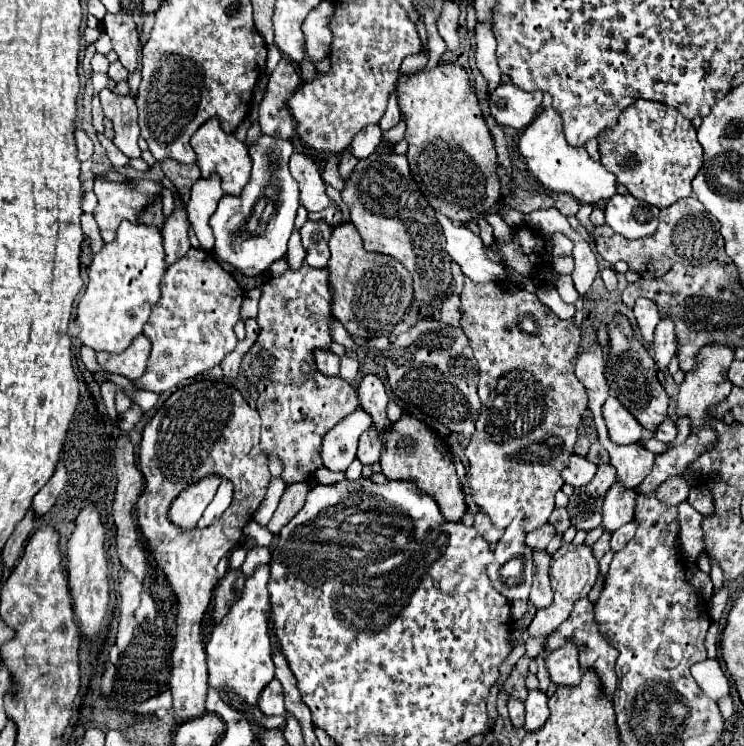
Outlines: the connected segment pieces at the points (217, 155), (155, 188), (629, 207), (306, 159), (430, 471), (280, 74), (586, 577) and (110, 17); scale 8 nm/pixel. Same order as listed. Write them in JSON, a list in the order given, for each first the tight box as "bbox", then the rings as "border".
[{"bbox":[191,118,251,194],"border":[[[209,118],[193,136],[191,136],[191,146],[197,154],[197,166],[201,170],[201,176],[211,176],[213,172],[221,176],[221,188],[225,194],[239,194],[243,186],[247,184],[251,176],[251,158],[247,152],[247,146],[239,142],[233,134],[225,134],[219,126],[219,118]]]},{"bbox":[93,174,161,242],"border":[[[103,174],[95,176],[95,184],[93,184],[93,190],[97,194],[97,208],[93,210],[93,216],[99,224],[99,230],[101,230],[101,238],[103,242],[111,242],[115,238],[115,232],[119,228],[119,224],[123,220],[129,220],[129,222],[137,222],[139,214],[153,202],[161,202],[161,184],[159,182],[153,182],[149,178],[131,178],[131,180],[123,180],[123,182],[113,182],[113,180],[107,180]]]},{"bbox":[605,194,659,238],"border":[[[615,194],[607,200],[605,222],[625,238],[643,238],[657,230],[659,208],[637,200],[631,194]]]},{"bbox":[289,154,331,212],"border":[[[293,154],[289,160],[291,176],[299,182],[299,204],[307,212],[325,210],[331,200],[325,194],[325,182],[321,180],[319,166],[311,156]]]},{"bbox":[381,416,467,522],"border":[[[401,416],[395,424],[391,424],[383,434],[383,452],[381,452],[381,472],[387,480],[409,480],[415,482],[423,492],[435,498],[441,514],[449,522],[459,522],[467,512],[465,496],[455,474],[455,466],[451,462],[451,452],[447,444],[437,438],[423,422],[413,416]]]},{"bbox":[259,58,301,140],"border":[[[281,58],[277,68],[269,76],[267,92],[263,96],[263,102],[259,104],[259,126],[263,134],[291,140],[291,136],[295,134],[295,126],[287,100],[299,86],[301,78],[295,66],[287,58]]]},{"bbox":[529,544,599,638],"border":[[[563,544],[555,556],[551,558],[551,586],[555,592],[555,600],[547,610],[537,610],[533,622],[529,624],[529,634],[531,636],[541,636],[547,638],[551,636],[559,624],[563,624],[567,620],[567,616],[573,610],[575,600],[583,598],[589,594],[591,586],[597,580],[597,572],[599,572],[599,564],[591,554],[591,548],[581,544],[581,546],[573,546],[573,544]]]},{"bbox":[103,12,139,72],"border":[[[127,12],[107,14],[103,18],[103,28],[113,42],[113,50],[119,56],[119,62],[127,68],[127,72],[135,72],[137,70],[139,34],[137,34],[133,16]]]}]

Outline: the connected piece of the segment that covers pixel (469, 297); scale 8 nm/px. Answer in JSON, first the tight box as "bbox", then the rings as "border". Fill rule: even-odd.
{"bbox":[461,278,587,602],"border":[[[465,278],[465,286],[461,292],[461,306],[463,306],[461,326],[469,338],[469,344],[473,348],[475,360],[481,370],[481,380],[479,380],[481,414],[477,418],[471,442],[465,448],[465,456],[469,460],[467,468],[469,490],[479,510],[491,518],[495,528],[499,530],[507,528],[501,540],[497,542],[497,548],[493,552],[493,562],[487,566],[487,576],[491,580],[491,586],[499,594],[509,598],[509,602],[527,600],[533,578],[533,566],[531,566],[533,552],[525,546],[525,534],[533,532],[535,528],[543,526],[549,520],[555,508],[555,492],[563,486],[561,470],[567,466],[567,460],[573,454],[577,426],[581,422],[583,410],[587,410],[587,392],[583,384],[575,380],[571,364],[579,350],[579,340],[581,340],[579,326],[573,320],[559,320],[545,304],[539,302],[537,294],[531,294],[527,290],[517,290],[515,294],[509,294],[499,282],[489,282],[483,286],[483,284],[473,284],[471,280]],[[515,516],[523,516],[523,520],[527,520],[531,526],[523,526],[523,520],[519,518],[513,520]],[[511,558],[523,558],[525,562],[519,584],[505,584],[499,576],[501,566]]]}

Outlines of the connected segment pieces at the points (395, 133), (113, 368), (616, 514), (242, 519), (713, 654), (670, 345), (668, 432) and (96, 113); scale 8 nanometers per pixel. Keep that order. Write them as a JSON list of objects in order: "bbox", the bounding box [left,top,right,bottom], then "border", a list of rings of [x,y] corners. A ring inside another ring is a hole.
[{"bbox":[383,122,405,144],"border":[[[399,122],[397,126],[393,126],[391,130],[383,132],[383,140],[389,142],[389,144],[397,144],[403,140],[403,134],[405,134],[405,122]]]},{"bbox":[97,334,151,380],"border":[[[139,334],[127,350],[121,354],[109,354],[109,352],[97,352],[97,362],[103,370],[109,374],[119,374],[129,380],[139,378],[147,370],[147,360],[151,352],[151,342]]]},{"bbox":[603,484,635,532],"border":[[[613,484],[607,490],[603,502],[603,532],[615,532],[623,524],[633,520],[633,506],[635,506],[635,490],[627,490],[619,484]]]},{"bbox":[137,380,271,724],"border":[[[199,380],[173,392],[143,430],[139,468],[145,476],[145,492],[137,502],[137,520],[157,568],[163,570],[177,598],[177,632],[169,674],[175,724],[207,712],[207,656],[201,620],[217,584],[217,562],[239,544],[243,526],[253,518],[271,480],[267,456],[259,448],[259,432],[257,408],[249,406],[233,386],[211,380]],[[211,474],[233,482],[231,506],[207,530],[181,530],[169,520],[171,502],[187,486]]]},{"bbox":[705,622,719,658],"border":[[[711,622],[709,632],[707,632],[707,640],[705,640],[705,646],[707,646],[707,656],[709,656],[709,658],[717,658],[718,641],[719,625],[717,622]]]},{"bbox":[653,318,677,370],"border":[[[663,318],[655,328],[655,342],[653,342],[653,358],[657,364],[657,370],[665,370],[677,350],[675,342],[675,330],[673,320]]]},{"bbox":[655,418,677,444],"border":[[[667,418],[663,424],[659,424],[659,428],[655,430],[655,438],[665,442],[665,444],[671,444],[677,436],[677,428],[675,428],[675,422],[671,418]]]},{"bbox":[93,94,103,132],"border":[[[97,94],[93,96],[93,126],[97,132],[103,132],[103,108]]]}]

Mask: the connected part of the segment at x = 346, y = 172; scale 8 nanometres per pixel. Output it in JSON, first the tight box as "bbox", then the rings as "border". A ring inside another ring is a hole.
{"bbox":[339,152,357,182],"border":[[[343,152],[343,158],[341,158],[341,162],[339,162],[339,174],[341,174],[341,178],[343,178],[345,182],[349,180],[349,176],[351,176],[351,172],[353,172],[355,164],[357,164],[355,156],[351,156],[349,152]]]}

